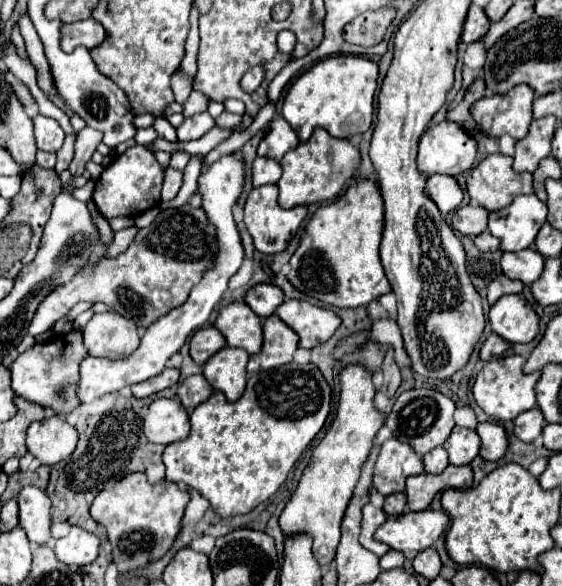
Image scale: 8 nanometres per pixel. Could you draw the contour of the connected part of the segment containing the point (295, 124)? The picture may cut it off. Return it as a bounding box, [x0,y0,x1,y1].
[283,55,377,141]

